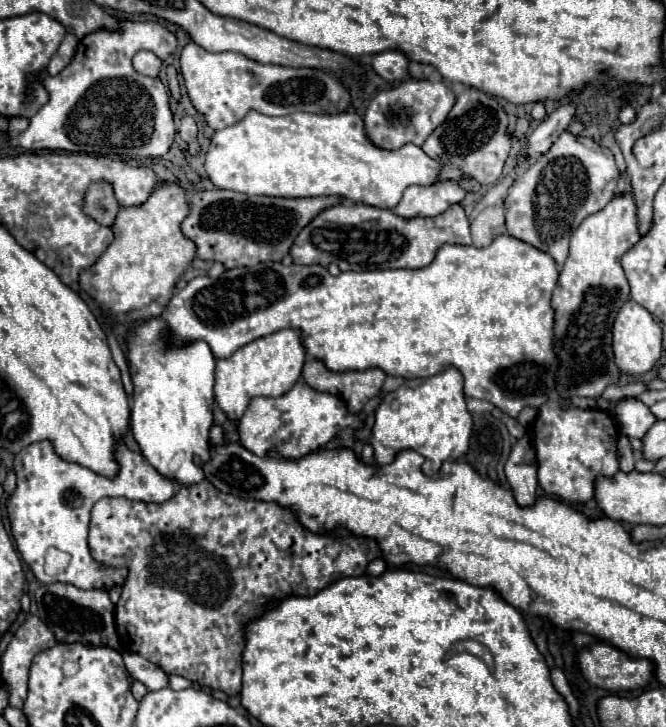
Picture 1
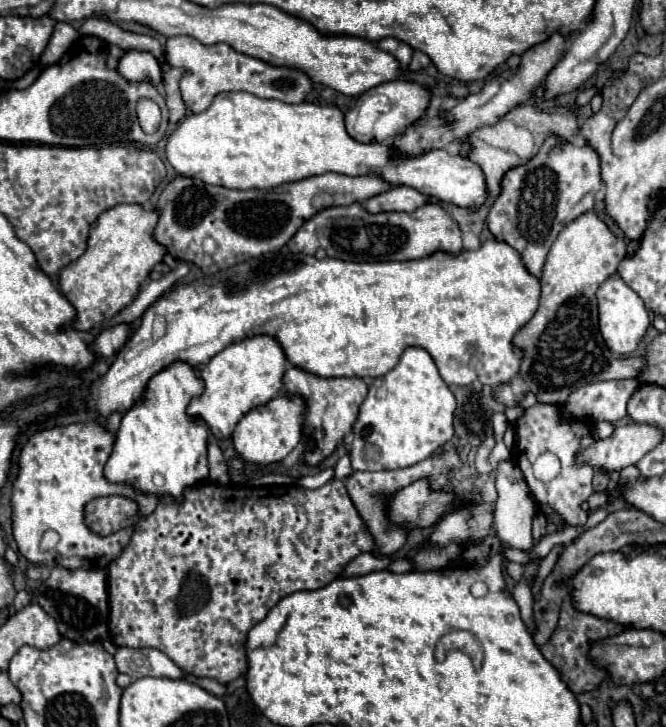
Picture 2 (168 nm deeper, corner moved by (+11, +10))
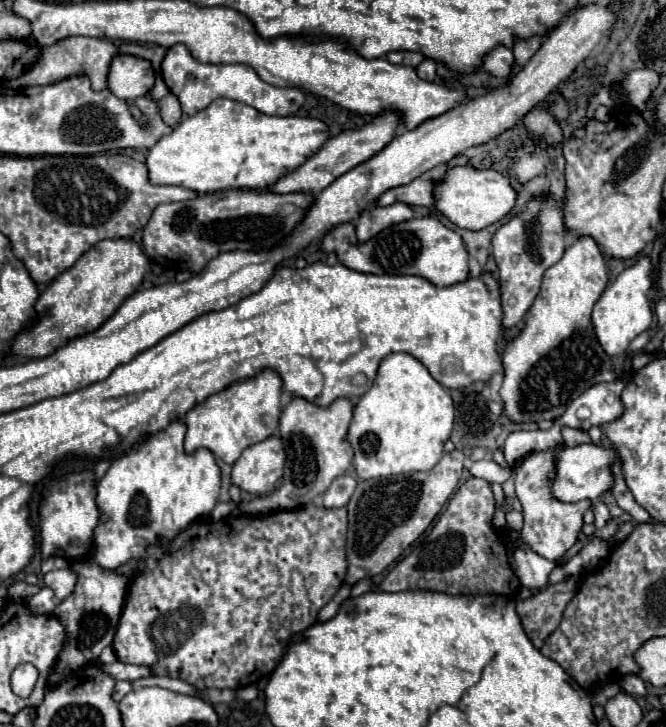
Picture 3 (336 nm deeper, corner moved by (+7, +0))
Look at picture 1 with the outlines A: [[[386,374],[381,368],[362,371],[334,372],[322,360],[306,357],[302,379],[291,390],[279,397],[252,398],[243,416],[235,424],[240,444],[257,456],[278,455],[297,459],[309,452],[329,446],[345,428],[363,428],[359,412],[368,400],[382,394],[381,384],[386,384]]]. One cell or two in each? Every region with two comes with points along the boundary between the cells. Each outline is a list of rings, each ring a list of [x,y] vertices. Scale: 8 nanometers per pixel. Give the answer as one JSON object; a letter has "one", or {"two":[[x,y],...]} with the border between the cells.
{"A":{"two":[[301,379],[312,389],[338,395],[352,412],[357,413]]}}

